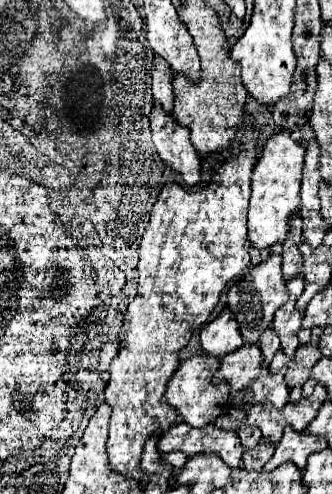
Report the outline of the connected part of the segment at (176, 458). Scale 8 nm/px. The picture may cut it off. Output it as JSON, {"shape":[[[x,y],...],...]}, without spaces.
{"shape":[[[174,451],[167,454],[162,453],[161,457],[162,456],[165,456],[165,461],[167,461],[167,463],[171,463],[171,465],[175,467],[175,469],[173,469],[173,473],[179,473],[179,471],[181,471],[181,467],[183,467],[183,463],[185,463],[185,459],[187,459],[187,457],[183,455],[182,451]]]}

